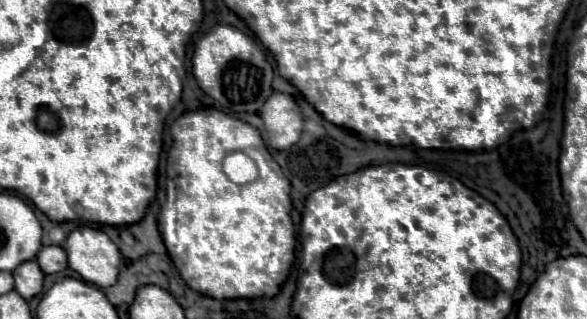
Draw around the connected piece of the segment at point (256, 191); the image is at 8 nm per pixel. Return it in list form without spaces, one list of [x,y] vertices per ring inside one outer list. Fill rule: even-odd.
[[[200,108],[186,112],[175,120],[170,126],[170,135],[172,140],[165,140],[163,143],[171,143],[166,174],[177,188],[177,219],[174,220],[174,212],[170,220],[165,219],[165,215],[163,218],[161,212],[158,228],[180,276],[192,290],[218,300],[276,296],[294,262],[296,238],[290,214],[290,182],[276,160],[270,156],[260,132],[248,122],[232,118],[216,108]],[[230,152],[244,152],[256,162],[260,172],[256,182],[240,186],[228,180],[222,170],[222,160]]]

